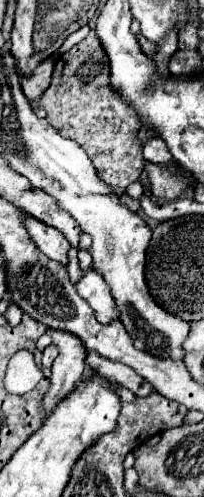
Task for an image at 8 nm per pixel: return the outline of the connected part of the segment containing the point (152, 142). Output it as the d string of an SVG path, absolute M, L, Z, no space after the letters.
M149 138L143 146L143 154L145 154L145 160L149 162L155 162L155 164L177 164L173 160L173 156L169 154L165 142L161 142L161 138Z

